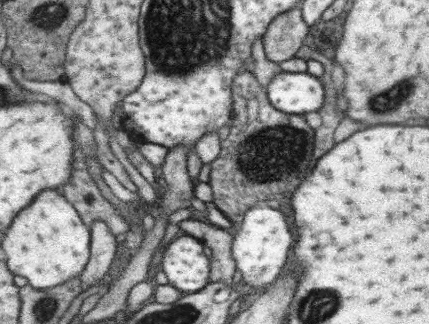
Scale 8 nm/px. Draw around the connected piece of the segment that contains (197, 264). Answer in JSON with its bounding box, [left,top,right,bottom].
[160,234,209,293]

